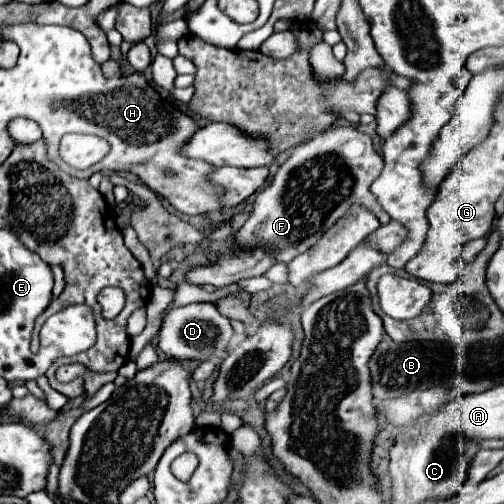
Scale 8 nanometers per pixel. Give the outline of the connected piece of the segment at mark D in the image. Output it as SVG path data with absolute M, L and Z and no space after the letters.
M193 303L173 307L165 315L157 337L157 349L175 361L205 361L211 359L215 353L225 353L229 349L231 337L233 337L231 321L217 311L215 303Z

